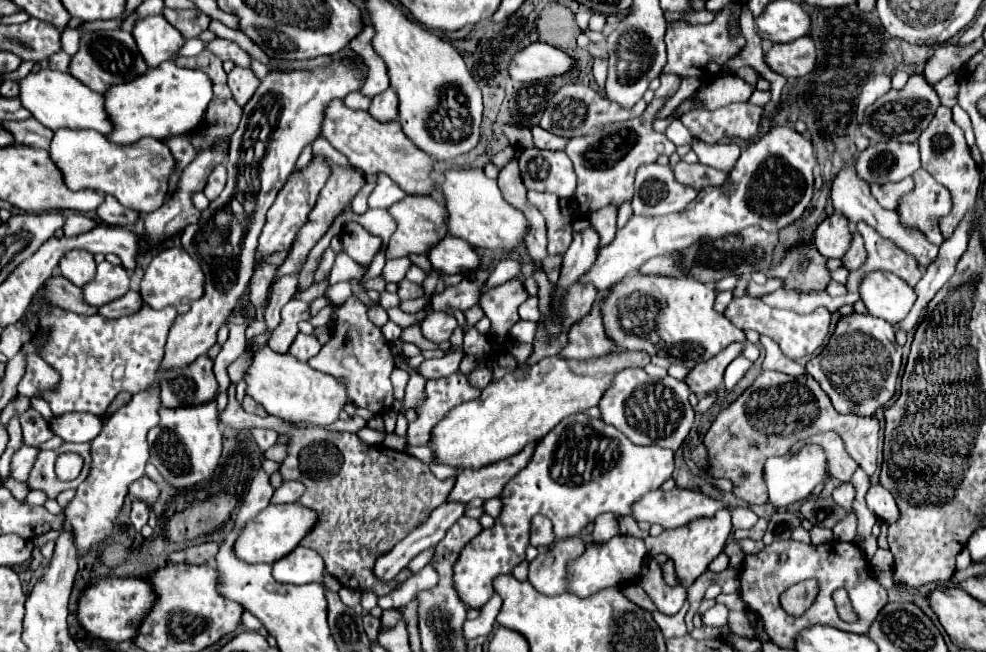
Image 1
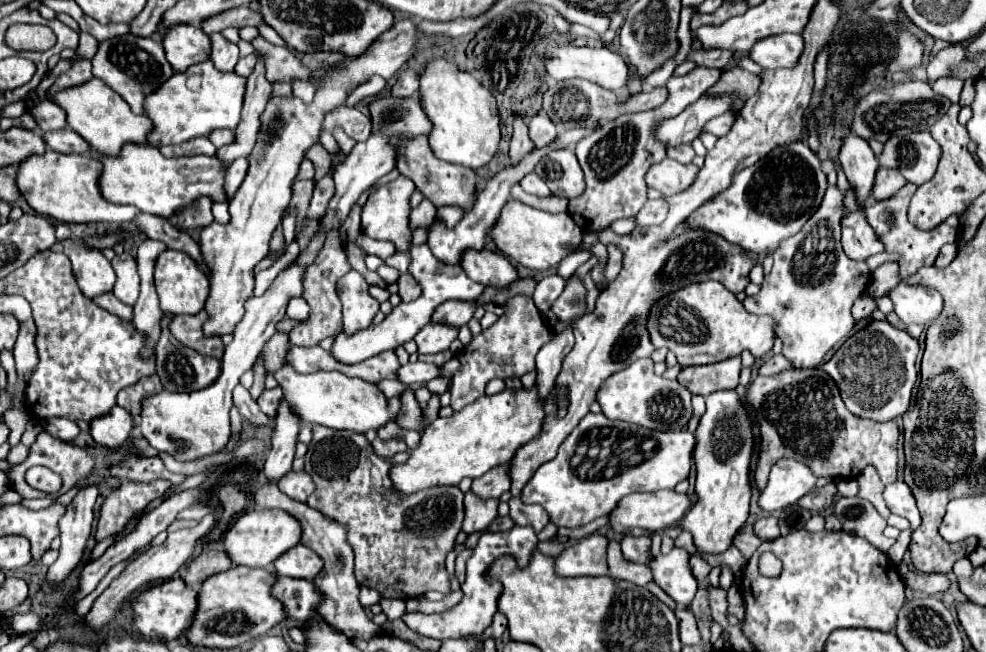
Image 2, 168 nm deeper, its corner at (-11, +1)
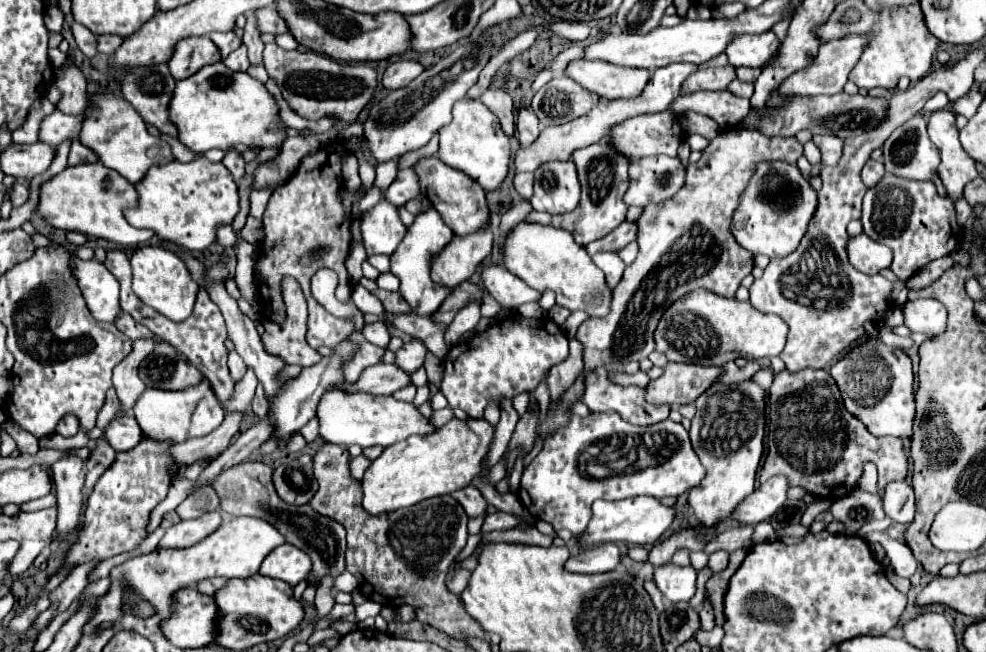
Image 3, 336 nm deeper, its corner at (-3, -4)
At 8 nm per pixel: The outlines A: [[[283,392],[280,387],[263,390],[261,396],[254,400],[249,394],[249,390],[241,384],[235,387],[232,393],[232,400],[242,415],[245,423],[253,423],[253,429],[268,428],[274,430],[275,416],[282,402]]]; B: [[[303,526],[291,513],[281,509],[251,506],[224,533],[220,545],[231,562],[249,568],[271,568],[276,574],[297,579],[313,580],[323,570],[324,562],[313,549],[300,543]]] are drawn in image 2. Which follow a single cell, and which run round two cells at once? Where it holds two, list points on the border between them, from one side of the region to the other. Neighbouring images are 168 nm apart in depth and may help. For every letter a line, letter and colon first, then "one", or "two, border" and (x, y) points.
A: two, border (257, 400), (256, 403), (259, 408), (273, 420)
B: two, border (299, 543), (284, 552), (272, 566)

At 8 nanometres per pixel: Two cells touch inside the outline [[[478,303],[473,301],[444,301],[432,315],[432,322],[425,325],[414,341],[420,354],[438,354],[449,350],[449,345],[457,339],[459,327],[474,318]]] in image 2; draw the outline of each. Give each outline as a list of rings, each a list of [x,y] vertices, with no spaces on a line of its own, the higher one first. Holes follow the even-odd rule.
[[[450,300],[444,301],[432,315],[432,322],[447,323],[461,327],[466,325],[470,319],[474,318],[475,310],[478,309],[478,303],[473,301]]]
[[[430,322],[415,335],[414,341],[419,354],[438,354],[449,350],[449,345],[458,338],[457,334],[459,327],[455,325]]]

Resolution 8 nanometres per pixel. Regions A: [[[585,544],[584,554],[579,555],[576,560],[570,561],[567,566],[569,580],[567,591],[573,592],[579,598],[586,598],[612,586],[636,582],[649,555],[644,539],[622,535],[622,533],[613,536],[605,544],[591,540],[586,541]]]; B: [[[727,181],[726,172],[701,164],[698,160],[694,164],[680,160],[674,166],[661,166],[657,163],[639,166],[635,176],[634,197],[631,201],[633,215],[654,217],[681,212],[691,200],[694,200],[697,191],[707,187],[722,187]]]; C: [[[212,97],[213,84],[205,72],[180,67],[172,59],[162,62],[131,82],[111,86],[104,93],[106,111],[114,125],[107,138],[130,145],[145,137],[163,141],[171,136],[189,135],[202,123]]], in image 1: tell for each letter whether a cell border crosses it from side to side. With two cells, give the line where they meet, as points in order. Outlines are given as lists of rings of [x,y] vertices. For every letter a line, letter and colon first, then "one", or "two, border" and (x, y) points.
A: one
B: two, border (671, 166), (672, 175), (679, 183), (691, 186), (697, 190)
C: one

